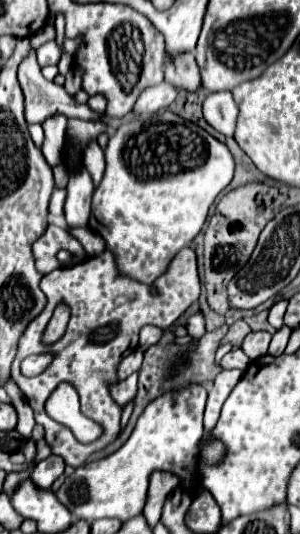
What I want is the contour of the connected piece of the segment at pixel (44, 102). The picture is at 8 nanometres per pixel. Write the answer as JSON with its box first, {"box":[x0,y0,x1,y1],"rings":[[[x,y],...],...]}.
{"box":[19,49,103,123],"rings":[[[33,49],[21,61],[19,83],[25,95],[27,123],[43,123],[47,117],[57,115],[57,113],[63,113],[65,117],[79,117],[79,119],[89,119],[89,121],[97,121],[103,115],[103,113],[93,111],[87,105],[77,103],[77,99],[73,95],[67,95],[67,91],[61,85],[49,83],[41,75],[41,67],[35,59]]]}

